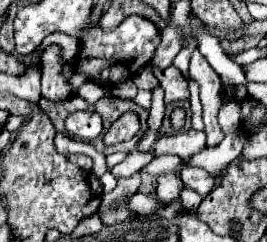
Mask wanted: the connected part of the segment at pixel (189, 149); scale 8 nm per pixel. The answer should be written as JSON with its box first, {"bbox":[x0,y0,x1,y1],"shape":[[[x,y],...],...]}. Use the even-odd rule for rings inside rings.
{"bbox":[156,128,206,160],"shape":[[[193,128],[178,133],[172,138],[158,138],[156,140],[156,156],[162,154],[176,154],[182,160],[190,160],[196,152],[206,148],[206,134],[204,131],[196,131]]]}

